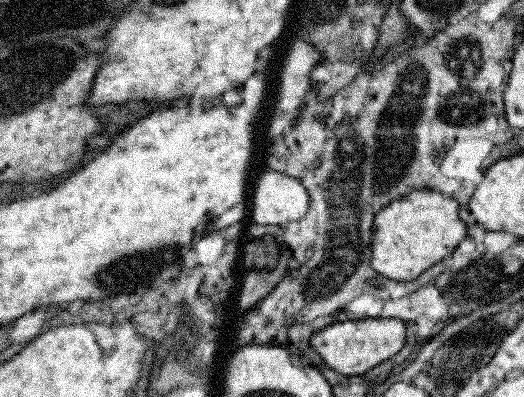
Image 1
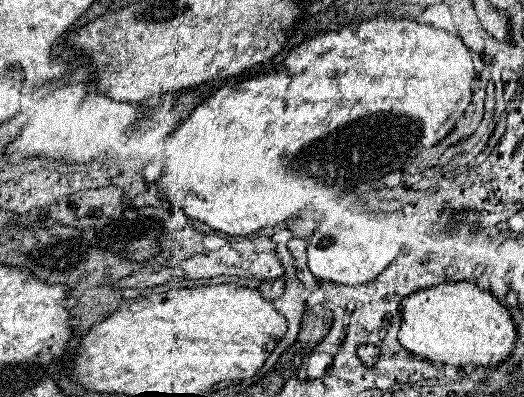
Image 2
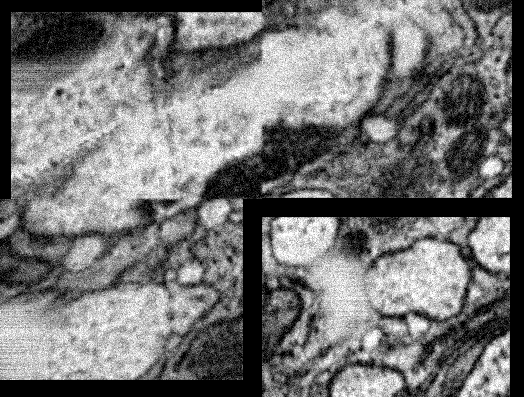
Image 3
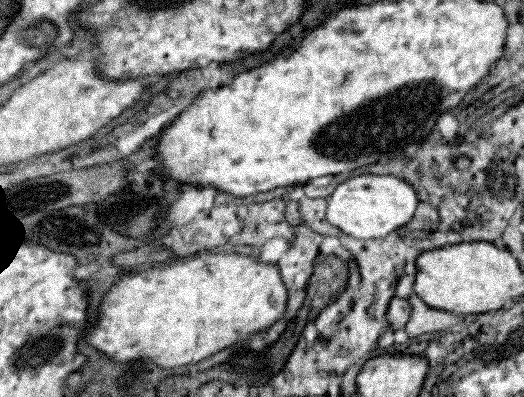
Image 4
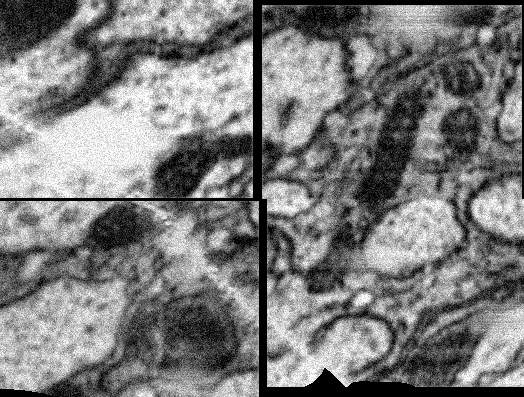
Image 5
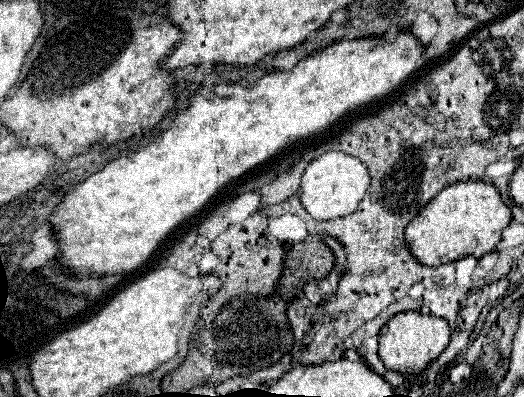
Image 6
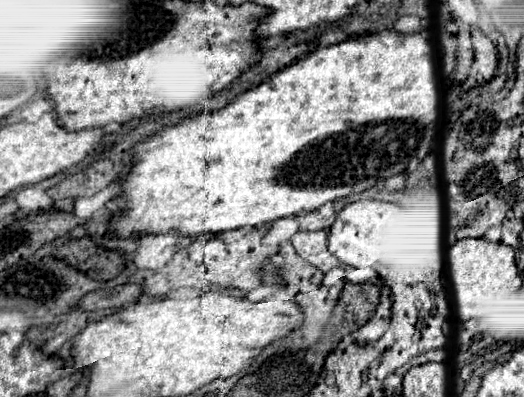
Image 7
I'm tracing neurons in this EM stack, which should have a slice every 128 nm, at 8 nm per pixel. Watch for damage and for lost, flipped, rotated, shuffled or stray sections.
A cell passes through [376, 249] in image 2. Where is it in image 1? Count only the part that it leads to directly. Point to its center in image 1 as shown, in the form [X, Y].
[271, 198]

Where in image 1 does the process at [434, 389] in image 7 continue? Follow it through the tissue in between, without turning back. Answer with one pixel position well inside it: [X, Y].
[354, 346]

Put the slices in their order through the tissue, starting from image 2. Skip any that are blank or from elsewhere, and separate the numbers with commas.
2, 4, 7, 3, 6, 5, 1

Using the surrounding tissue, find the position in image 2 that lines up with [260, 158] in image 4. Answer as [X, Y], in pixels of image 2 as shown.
[225, 196]

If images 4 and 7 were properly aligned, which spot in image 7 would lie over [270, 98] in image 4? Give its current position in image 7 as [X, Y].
[264, 126]

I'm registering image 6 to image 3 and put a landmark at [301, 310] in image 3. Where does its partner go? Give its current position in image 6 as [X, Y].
[346, 269]

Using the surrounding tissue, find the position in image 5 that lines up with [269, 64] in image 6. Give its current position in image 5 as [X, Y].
[218, 37]

